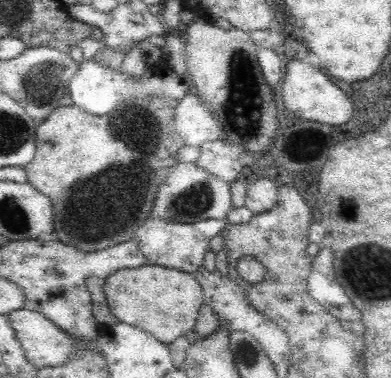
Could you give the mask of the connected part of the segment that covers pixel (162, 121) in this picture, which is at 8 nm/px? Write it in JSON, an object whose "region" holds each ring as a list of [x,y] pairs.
{"region":[[[166,97],[128,99],[112,110],[108,116],[95,116],[72,104],[56,108],[51,114],[48,114],[48,117],[44,121],[38,123],[35,132],[37,144],[36,152],[34,158],[25,166],[25,171],[28,175],[28,183],[42,194],[48,195],[48,198],[52,201],[54,214],[56,214],[55,238],[58,241],[68,246],[73,246],[78,250],[83,250],[84,252],[94,252],[133,239],[136,230],[145,223],[145,220],[150,218],[150,210],[152,210],[152,204],[154,204],[154,198],[156,198],[157,186],[150,188],[148,178],[152,180],[152,172],[154,172],[154,176],[156,176],[156,172],[158,172],[160,168],[169,168],[176,164],[176,152],[185,145],[183,138],[175,131],[173,119],[177,104],[178,101],[176,99],[166,99]]]}

